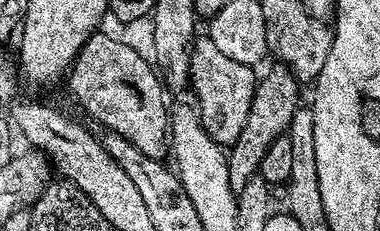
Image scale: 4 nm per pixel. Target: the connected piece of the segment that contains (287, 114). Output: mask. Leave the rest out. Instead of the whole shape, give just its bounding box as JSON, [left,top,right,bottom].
[226,62,302,194]

